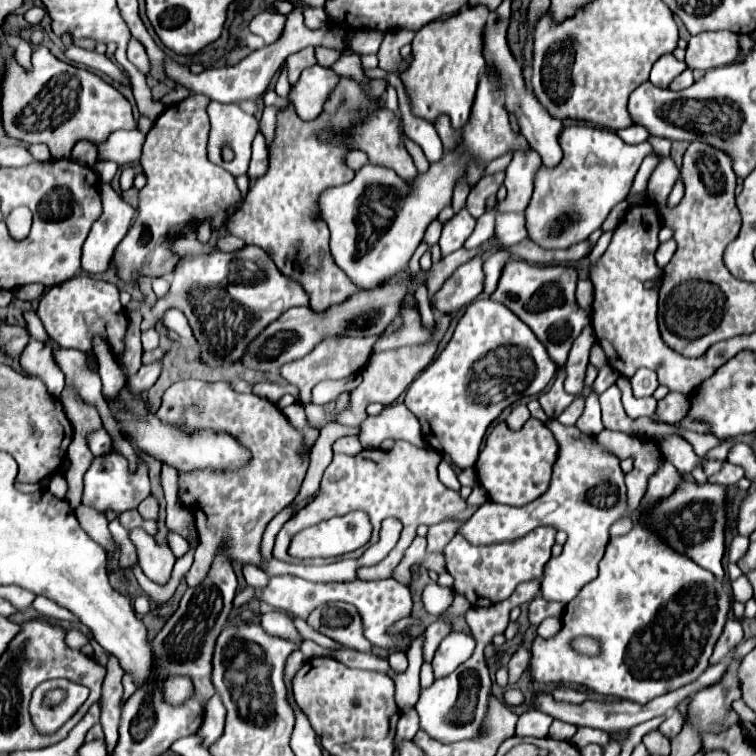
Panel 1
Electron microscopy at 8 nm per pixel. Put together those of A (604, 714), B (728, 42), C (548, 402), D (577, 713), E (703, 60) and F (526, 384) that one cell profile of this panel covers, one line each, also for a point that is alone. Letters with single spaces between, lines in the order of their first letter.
A D
B E
C
F

